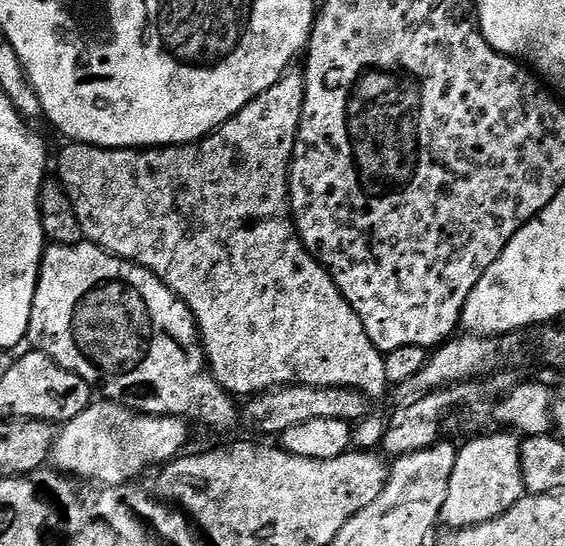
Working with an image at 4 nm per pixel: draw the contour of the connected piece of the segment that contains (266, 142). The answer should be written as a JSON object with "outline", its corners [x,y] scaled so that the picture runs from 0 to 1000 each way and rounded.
{"outline":[[[513,128],[465,172],[458,172],[423,209],[395,223],[370,247],[347,264],[287,267],[281,271],[177,271],[159,264],[117,262],[108,288],[101,293],[101,315],[108,337],[119,348],[140,392],[143,430],[159,447],[173,447],[184,462],[209,469],[212,476],[230,476],[250,491],[267,495],[294,520],[312,542],[340,568],[349,599],[363,634],[366,672],[377,690],[414,727],[446,729],[458,718],[480,711],[503,711],[506,703],[542,703],[559,711],[627,711],[655,729],[680,727],[690,709],[681,676],[681,654],[657,626],[635,575],[607,546],[607,538],[582,507],[582,496],[542,458],[519,410],[519,392],[512,386],[512,299],[522,275],[529,216],[540,178],[540,136],[533,128]]]}

